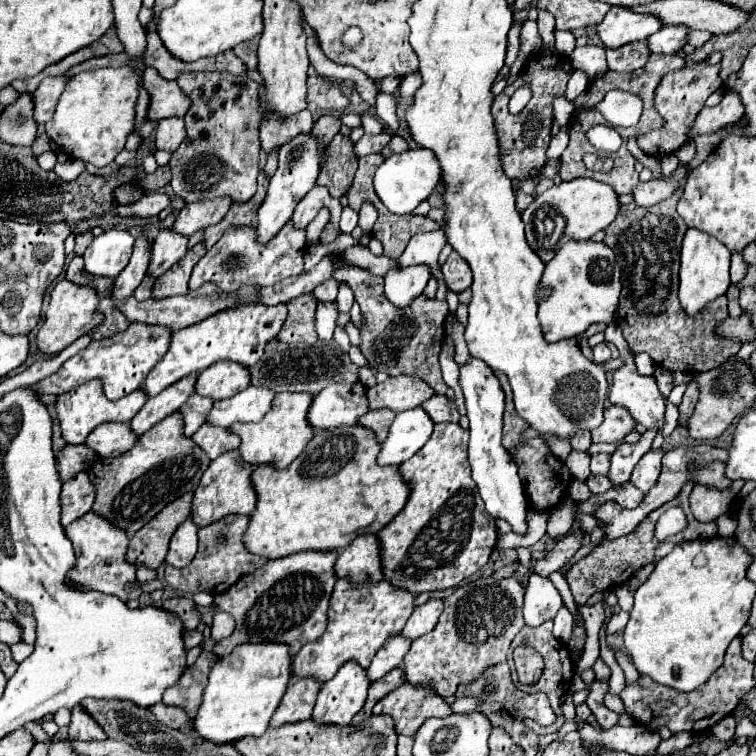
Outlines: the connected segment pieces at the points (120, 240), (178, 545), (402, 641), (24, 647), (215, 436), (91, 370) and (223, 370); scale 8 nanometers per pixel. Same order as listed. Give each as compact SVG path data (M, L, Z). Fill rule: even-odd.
M104 231L88 245L84 253L84 269L92 275L114 279L128 265L133 247L134 237L130 231Z
M186 519L182 527L178 527L170 541L170 551L166 555L166 563L174 567L186 567L198 547L198 527L192 523L192 519Z
M396 633L396 635L390 635L382 647L382 651L376 653L376 657L372 659L370 667L368 667L368 675L370 675L370 681L376 681L380 677L384 677L390 669L398 667L404 659L404 655L408 653L410 649L410 639Z
M20 641L20 643L12 645L10 649L12 649L12 655L14 655L14 661L16 661L16 663L22 663L22 661L24 661L24 659L30 655L30 651L32 651L32 645L28 645L28 643Z
M204 423L194 435L192 439L202 445L202 449L210 455L210 459L216 459L218 455L230 451L230 449L238 449L240 447L240 437L236 433L232 433L230 429L224 427L216 427L210 423Z
M130 323L124 333L114 333L108 339L104 337L104 339L92 341L86 349L82 349L80 353L76 353L74 357L64 361L62 367L54 375L50 375L50 377L42 379L42 383L34 385L34 389L38 393L62 395L62 393L68 393L74 387L80 387L86 381L98 377L104 383L106 397L116 401L116 399L120 399L120 397L124 397L124 395L142 387L146 375L166 355L168 347L170 347L170 341L172 341L172 331L164 325Z
M218 361L212 363L208 369L200 371L196 381L196 393L212 399L226 399L246 389L248 385L250 385L248 367L234 361Z

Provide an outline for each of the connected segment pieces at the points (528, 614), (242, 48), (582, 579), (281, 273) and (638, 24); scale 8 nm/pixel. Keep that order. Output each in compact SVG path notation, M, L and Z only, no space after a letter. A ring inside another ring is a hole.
M538 573L530 575L526 595L524 595L524 621L530 627L538 627L544 621L556 617L562 607L562 597L550 579L540 577Z
M260 35L240 43L234 47L234 53L246 63L248 69L256 69L258 67L258 55L256 55L256 49L258 49L258 41L260 41Z
M660 511L650 513L650 517L646 517L636 531L614 540L604 539L584 559L580 559L578 563L574 564L566 575L566 581L572 589L572 595L578 605L584 605L588 601L588 597L596 591L606 591L608 587L624 583L640 567L654 561L654 553L660 547L660 541L654 539L654 525L656 525L658 517L660 517Z
M288 221L286 227L282 227L266 245L258 241L254 225L230 227L220 241L196 263L190 277L190 289L198 289L206 281L216 283L222 291L236 291L242 285L276 285L304 271L302 257L306 249L306 229L296 229L292 221Z
M614 5L598 25L598 35L606 47L620 47L650 37L662 29L662 21L650 13L636 13L630 7Z

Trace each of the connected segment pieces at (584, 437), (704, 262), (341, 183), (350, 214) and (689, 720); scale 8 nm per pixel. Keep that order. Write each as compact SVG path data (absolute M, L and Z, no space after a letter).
M578 431L578 433L570 440L570 443L575 450L587 451L592 445L590 431Z
M688 229L684 235L682 251L680 251L680 287L678 287L678 299L686 315L696 317L710 301L726 295L730 287L730 251L726 245L718 243L712 235L706 235L698 229Z
M340 133L330 141L326 163L318 175L318 183L326 185L332 197L342 197L354 179L358 157L354 155L354 143Z
M344 207L342 209L342 219L340 219L342 233L352 233L356 223L358 223L358 213L354 209L350 209L350 207Z
M738 635L726 651L724 665L698 689L684 693L678 689L660 685L652 681L650 677L640 677L636 685L626 685L620 697L626 705L626 713L630 713L640 725L646 725L650 729L658 729L666 725L670 727L672 733L678 733L678 731L702 733L710 729L714 723L718 723L720 719L724 719L728 713L732 713L736 703L750 689L754 689L754 663L742 657L742 637Z

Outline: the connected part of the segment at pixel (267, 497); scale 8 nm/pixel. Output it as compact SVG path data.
M356 423L348 427L318 431L306 445L306 451L302 451L302 455L298 455L298 459L294 459L286 469L276 469L272 463L260 465L254 471L258 507L252 513L244 535L246 549L268 559L278 559L308 549L344 549L360 533L378 533L404 509L412 491L412 485L402 477L398 465L378 465L376 457L380 449L382 445L376 441L374 431Z

